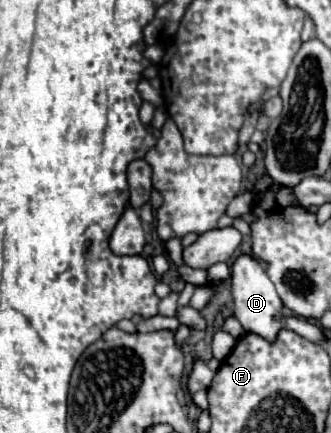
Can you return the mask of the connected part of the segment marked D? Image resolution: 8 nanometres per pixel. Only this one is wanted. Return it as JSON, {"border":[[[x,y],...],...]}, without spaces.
{"border":[[[241,254],[233,266],[231,266],[231,292],[235,298],[235,318],[243,324],[247,332],[257,332],[259,336],[265,336],[267,340],[273,340],[277,332],[281,330],[281,320],[277,318],[283,302],[275,292],[273,282],[269,280],[265,268],[261,262],[251,254]]]}

